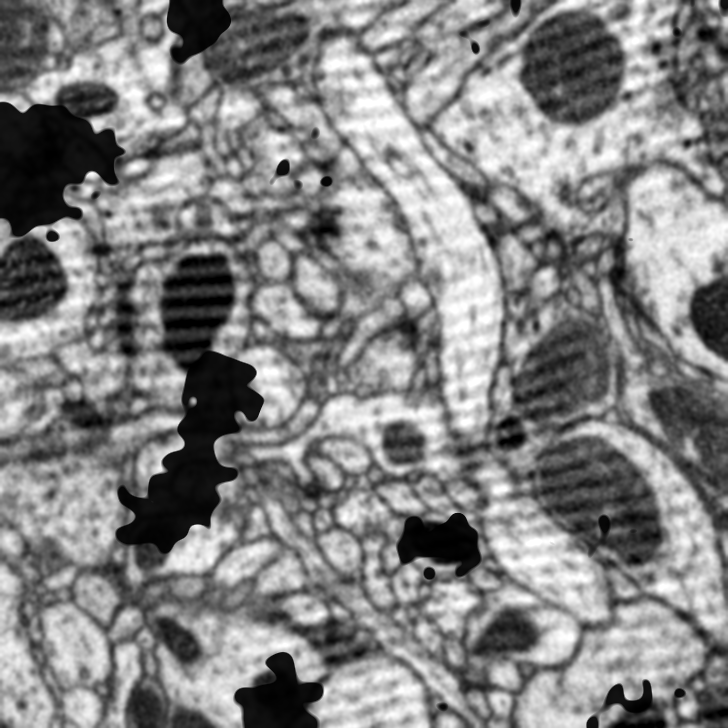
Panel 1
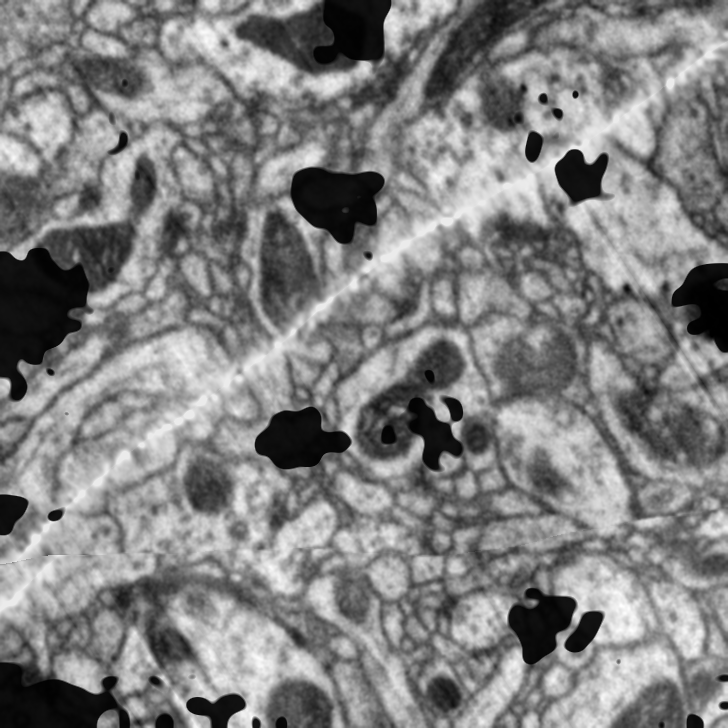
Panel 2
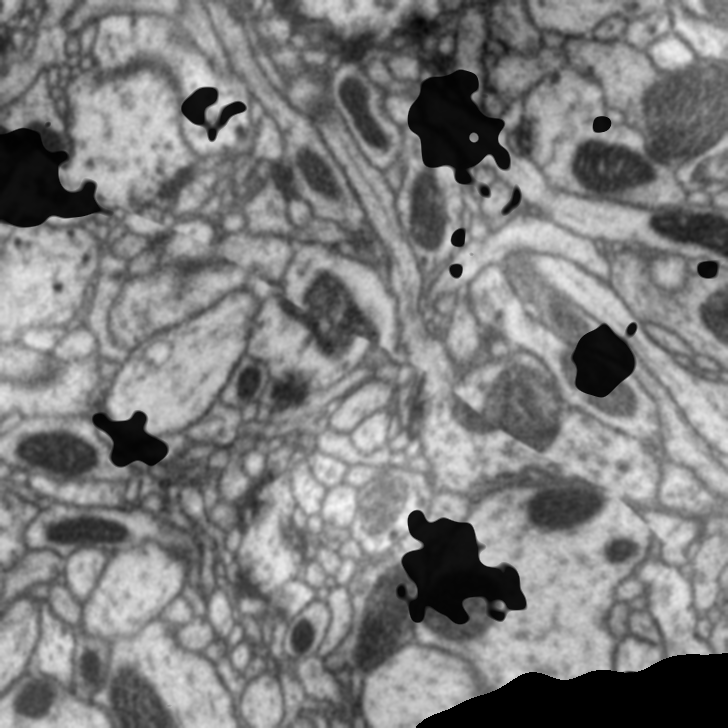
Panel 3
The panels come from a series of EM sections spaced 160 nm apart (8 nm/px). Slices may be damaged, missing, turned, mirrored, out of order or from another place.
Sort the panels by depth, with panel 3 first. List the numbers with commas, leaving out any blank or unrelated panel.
3, 2, 1

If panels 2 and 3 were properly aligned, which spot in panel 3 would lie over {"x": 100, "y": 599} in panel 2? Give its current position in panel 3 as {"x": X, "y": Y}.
{"x": 716, "y": 529}

